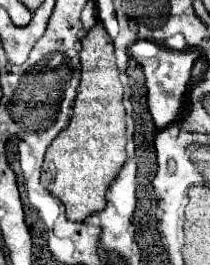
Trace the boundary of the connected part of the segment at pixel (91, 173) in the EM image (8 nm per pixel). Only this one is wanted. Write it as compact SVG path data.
M97 24L87 30L85 38L81 40L81 84L75 98L75 114L65 130L49 144L45 158L55 164L55 178L51 182L51 194L57 196L67 208L67 220L83 222L89 214L99 212L105 208L105 190L109 188L111 180L117 176L121 164L125 162L125 108L123 108L123 86L119 80L119 70L115 64L113 42L105 32L103 24Z

